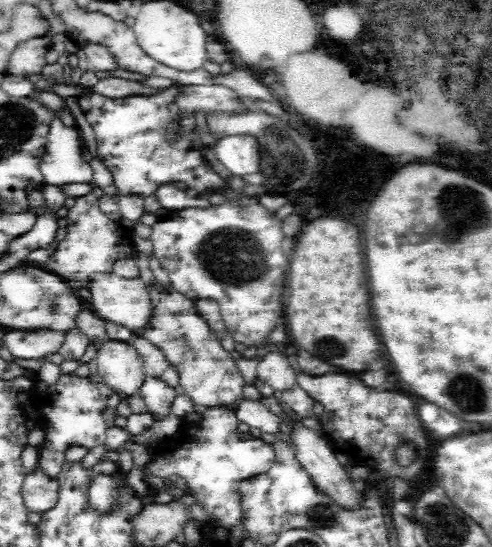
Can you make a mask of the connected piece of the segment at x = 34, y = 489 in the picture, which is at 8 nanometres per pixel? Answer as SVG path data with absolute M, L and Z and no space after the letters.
M37 469L33 475L25 475L23 497L29 513L43 515L59 501L59 479L51 479L41 469Z

